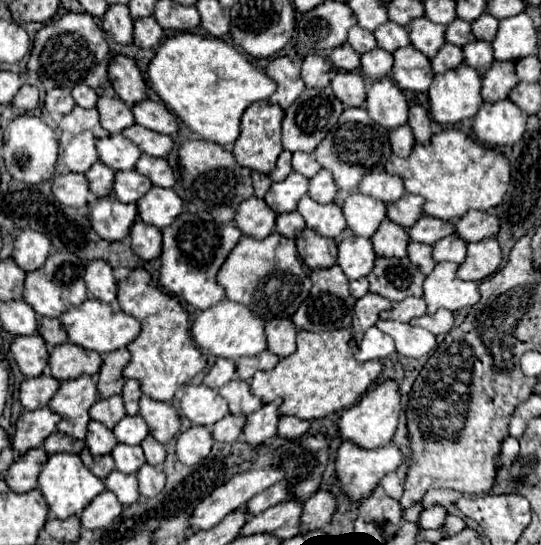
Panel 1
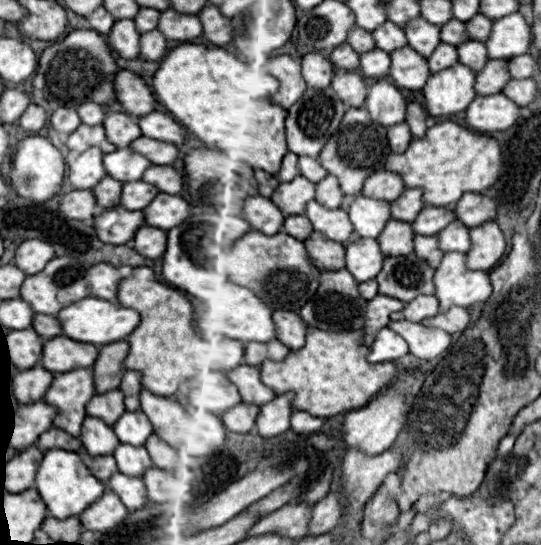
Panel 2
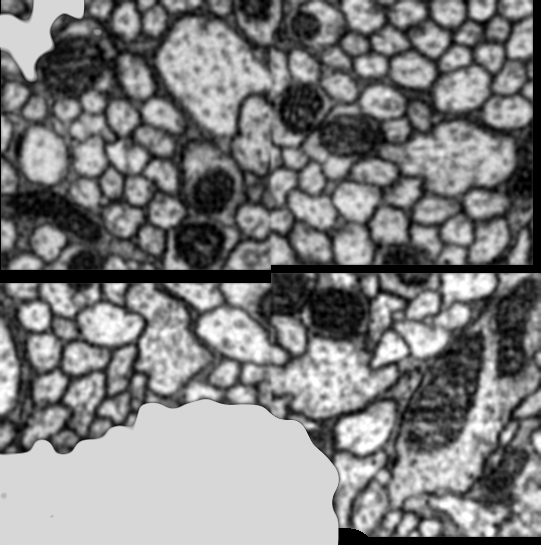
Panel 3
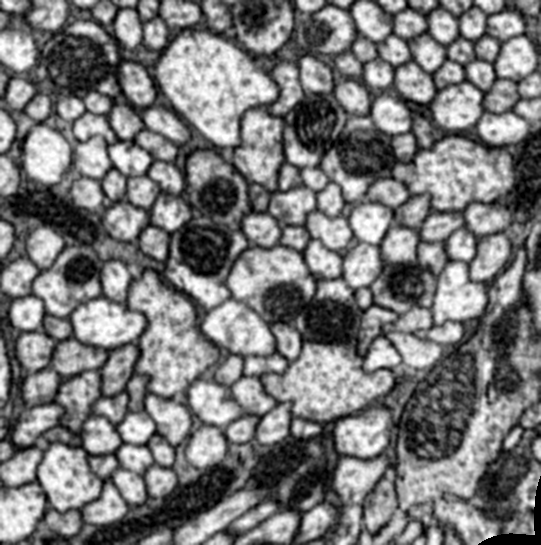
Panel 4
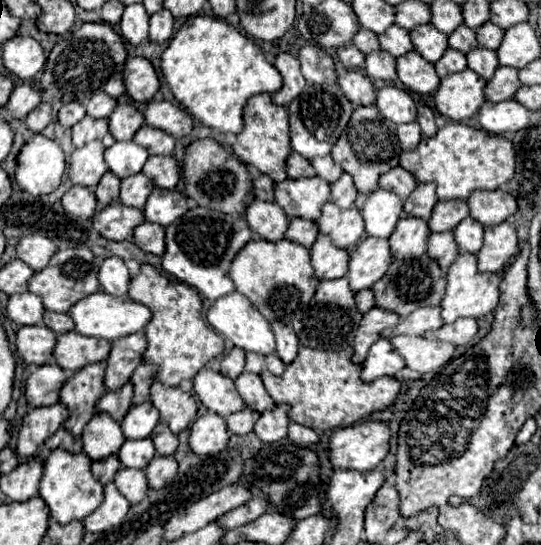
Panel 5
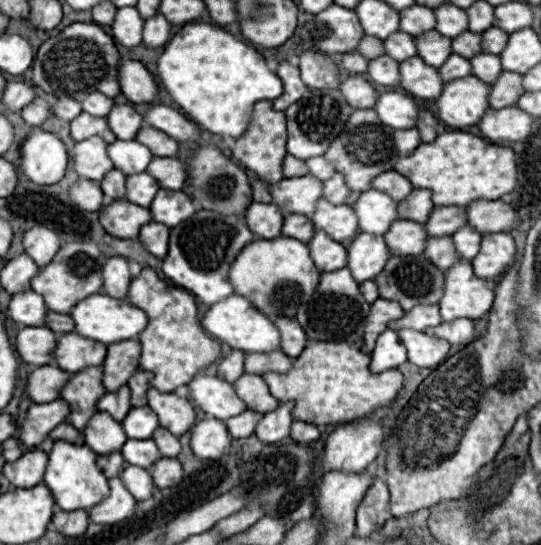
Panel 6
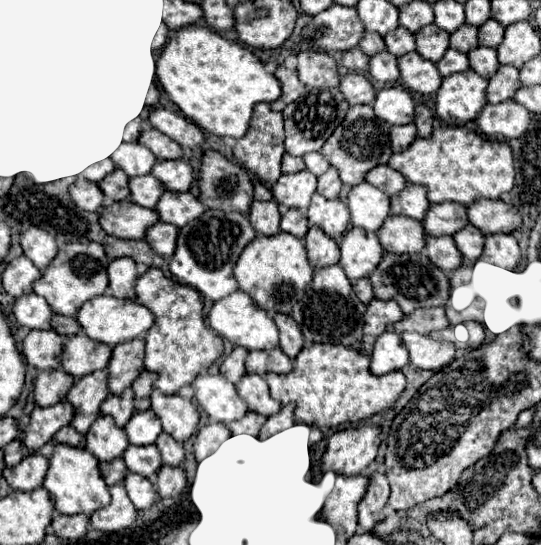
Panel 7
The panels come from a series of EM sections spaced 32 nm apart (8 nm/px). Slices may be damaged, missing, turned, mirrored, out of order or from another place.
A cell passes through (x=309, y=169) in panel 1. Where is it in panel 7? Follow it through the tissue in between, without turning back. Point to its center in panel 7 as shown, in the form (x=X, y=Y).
(x=316, y=163)

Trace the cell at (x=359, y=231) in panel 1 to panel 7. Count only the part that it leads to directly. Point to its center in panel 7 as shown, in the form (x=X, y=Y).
(x=368, y=206)

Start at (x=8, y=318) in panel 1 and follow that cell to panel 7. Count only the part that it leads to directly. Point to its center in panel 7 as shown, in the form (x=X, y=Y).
(x=32, y=311)

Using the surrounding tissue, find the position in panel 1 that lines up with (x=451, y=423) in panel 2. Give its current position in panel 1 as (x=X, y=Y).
(x=448, y=422)

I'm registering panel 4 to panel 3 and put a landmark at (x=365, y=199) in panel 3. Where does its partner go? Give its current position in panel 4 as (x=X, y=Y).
(x=377, y=222)

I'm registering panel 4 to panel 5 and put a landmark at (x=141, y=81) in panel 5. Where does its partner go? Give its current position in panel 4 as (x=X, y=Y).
(x=138, y=86)

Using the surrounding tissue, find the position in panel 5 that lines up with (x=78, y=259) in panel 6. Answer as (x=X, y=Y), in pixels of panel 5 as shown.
(x=75, y=263)

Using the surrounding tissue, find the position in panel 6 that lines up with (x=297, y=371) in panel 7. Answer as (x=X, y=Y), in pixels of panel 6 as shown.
(x=299, y=370)

